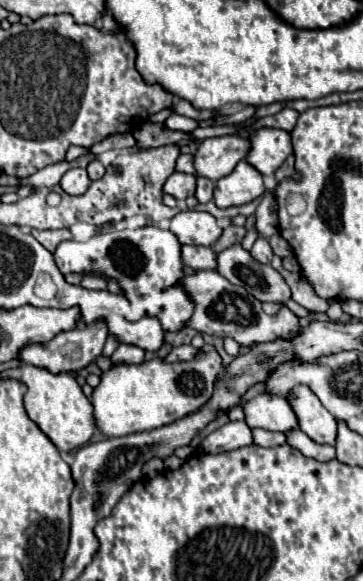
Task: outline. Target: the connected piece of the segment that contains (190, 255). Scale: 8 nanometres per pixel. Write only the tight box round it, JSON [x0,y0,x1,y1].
[182,245,216,269]

